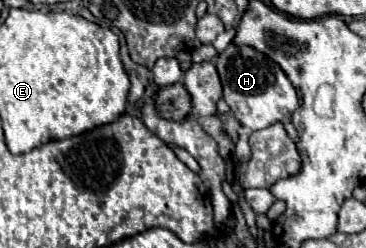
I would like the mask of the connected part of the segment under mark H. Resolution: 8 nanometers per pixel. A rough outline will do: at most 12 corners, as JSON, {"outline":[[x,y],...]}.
{"outline":[[231,42],[217,54],[223,98],[249,130],[289,120],[281,66]]}

